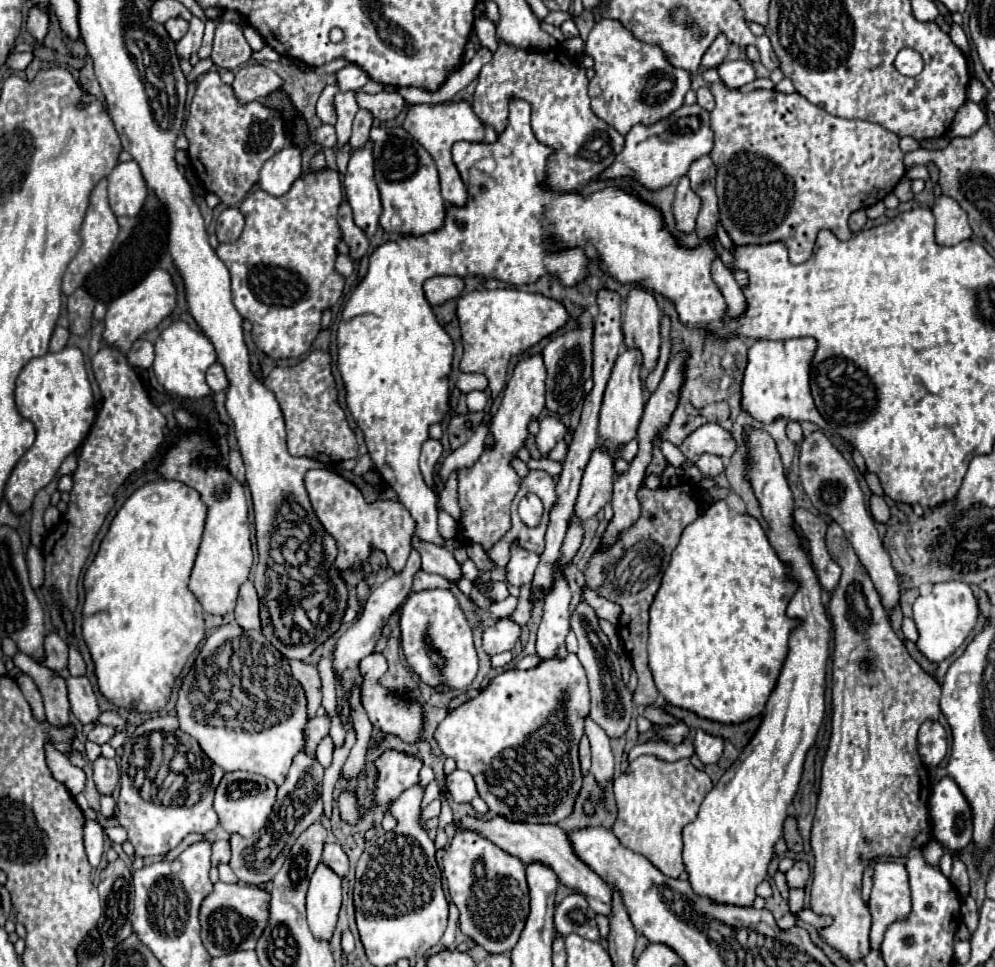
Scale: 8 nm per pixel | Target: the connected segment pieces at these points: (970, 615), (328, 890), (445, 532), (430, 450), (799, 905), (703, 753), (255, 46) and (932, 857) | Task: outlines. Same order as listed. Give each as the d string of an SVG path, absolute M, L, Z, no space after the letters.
M963 581L935 583L931 593L919 595L917 601L913 603L913 619L919 631L917 649L933 663L947 659L969 637L969 633L977 623L977 617L979 617L979 605L967 583Z
M323 863L317 865L307 893L307 921L315 939L331 941L341 909L341 879Z
M443 509L438 512L438 531L445 540L455 538L457 534L456 521Z
M429 439L427 443L423 443L423 449L421 449L421 461L419 461L421 475L423 475L425 483L433 489L435 495L439 495L439 491L437 491L437 487L435 487L435 479L433 479L433 475L435 475L435 465L437 465L441 453L443 453L441 443L435 441L435 439Z
M789 888L789 907L793 913L798 913L804 907L805 890Z
M697 731L695 753L703 761L703 765L713 765L719 761L719 757L723 753L723 741L715 739L713 735L707 735L705 731Z
M247 25L247 27L245 27L245 39L247 39L247 43L251 45L251 49L253 49L253 51L259 51L259 49L263 49L263 47L265 47L263 37L261 37L261 35L259 35L259 31L257 31L257 29L253 29L251 25Z
M931 841L925 849L923 849L923 857L927 859L927 863L931 863L931 865L939 865L939 857L941 857L941 845L939 843L935 843L935 841Z

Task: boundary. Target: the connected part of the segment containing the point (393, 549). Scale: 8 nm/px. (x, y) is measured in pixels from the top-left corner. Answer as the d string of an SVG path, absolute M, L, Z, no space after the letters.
M331 469L309 471L305 475L305 487L319 521L337 541L339 555L335 565L339 569L361 565L369 557L371 549L381 549L395 573L405 567L411 553L411 535L415 535L415 521L407 515L407 509L399 501L375 501L375 505L369 505L353 483Z

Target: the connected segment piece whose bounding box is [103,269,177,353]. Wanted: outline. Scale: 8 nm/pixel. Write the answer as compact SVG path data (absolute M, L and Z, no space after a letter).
M153 269L135 289L127 291L109 305L109 311L105 315L103 337L107 343L113 343L123 353L127 353L127 347L131 347L131 343L139 339L139 335L155 329L167 315L171 315L175 305L177 305L177 289L171 275L165 269Z

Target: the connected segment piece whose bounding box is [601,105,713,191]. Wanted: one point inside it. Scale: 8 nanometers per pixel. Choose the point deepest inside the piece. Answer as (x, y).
(654, 156)

